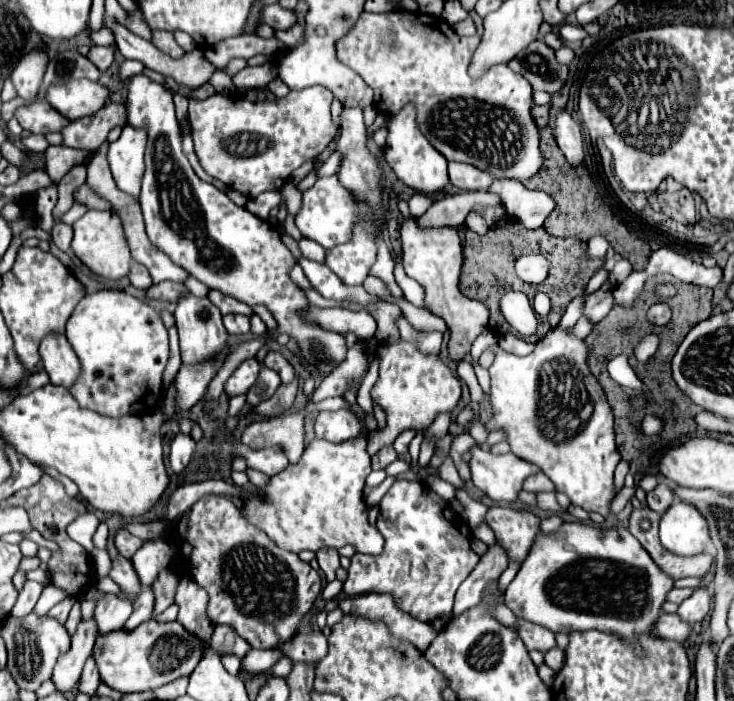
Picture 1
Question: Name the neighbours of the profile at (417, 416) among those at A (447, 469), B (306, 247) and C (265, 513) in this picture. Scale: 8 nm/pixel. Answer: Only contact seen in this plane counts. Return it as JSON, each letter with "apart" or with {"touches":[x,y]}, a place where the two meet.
{"A":"apart","B":"apart","C":{"touches":[366,445]}}

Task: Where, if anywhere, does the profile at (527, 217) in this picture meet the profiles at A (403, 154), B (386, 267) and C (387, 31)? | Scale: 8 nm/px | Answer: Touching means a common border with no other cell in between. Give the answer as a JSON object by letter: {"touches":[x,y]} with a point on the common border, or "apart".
{"A":"apart","B":"apart","C":{"touches":[508,177]}}

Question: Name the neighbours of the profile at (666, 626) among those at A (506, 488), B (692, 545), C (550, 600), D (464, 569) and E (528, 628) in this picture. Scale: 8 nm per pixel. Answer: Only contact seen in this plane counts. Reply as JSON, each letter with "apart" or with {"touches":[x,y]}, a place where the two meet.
{"A":"apart","B":"apart","C":{"touches":[654,622]},"D":"apart","E":"apart"}

